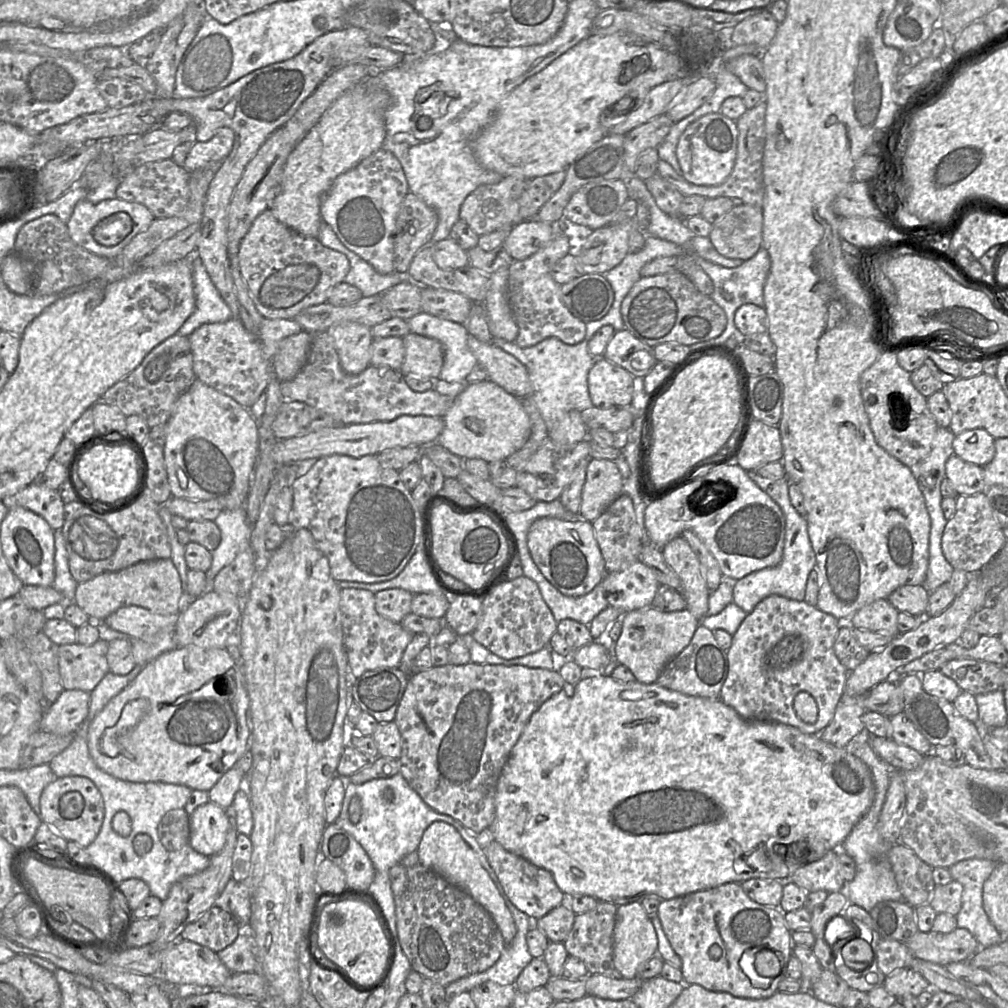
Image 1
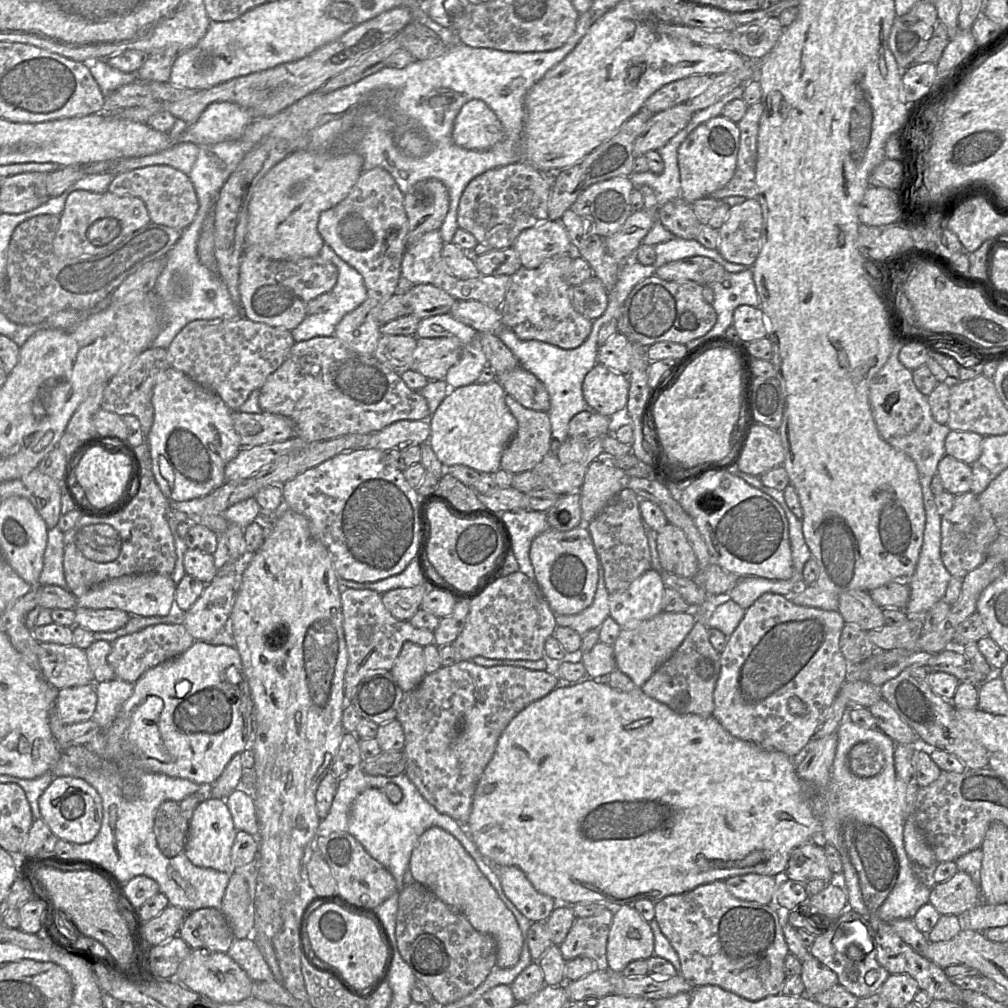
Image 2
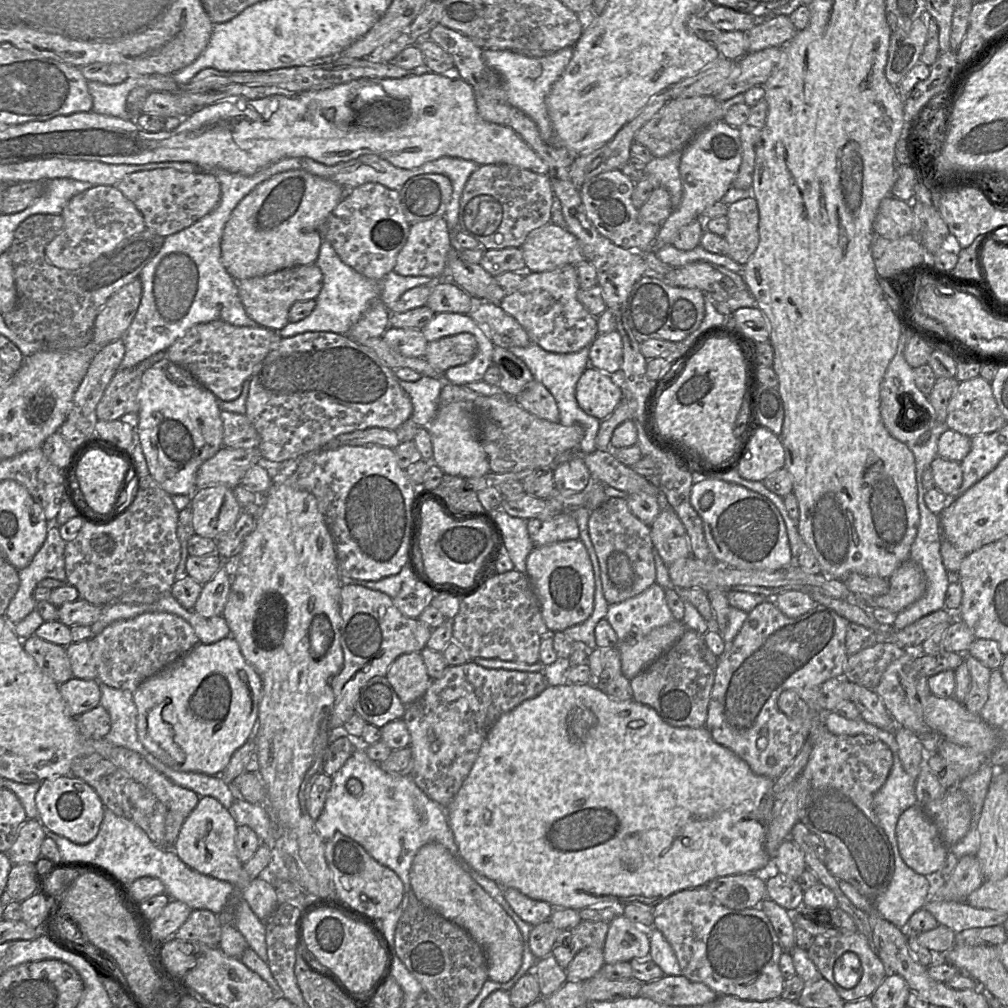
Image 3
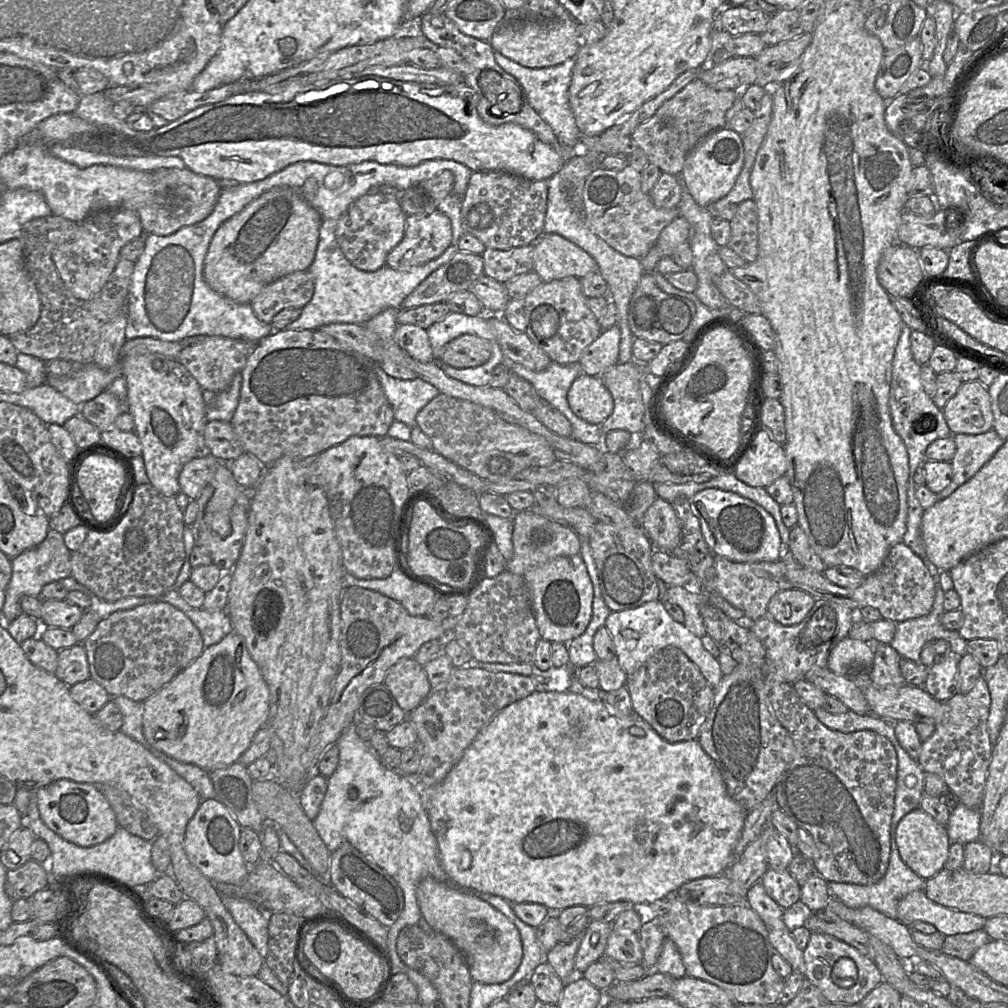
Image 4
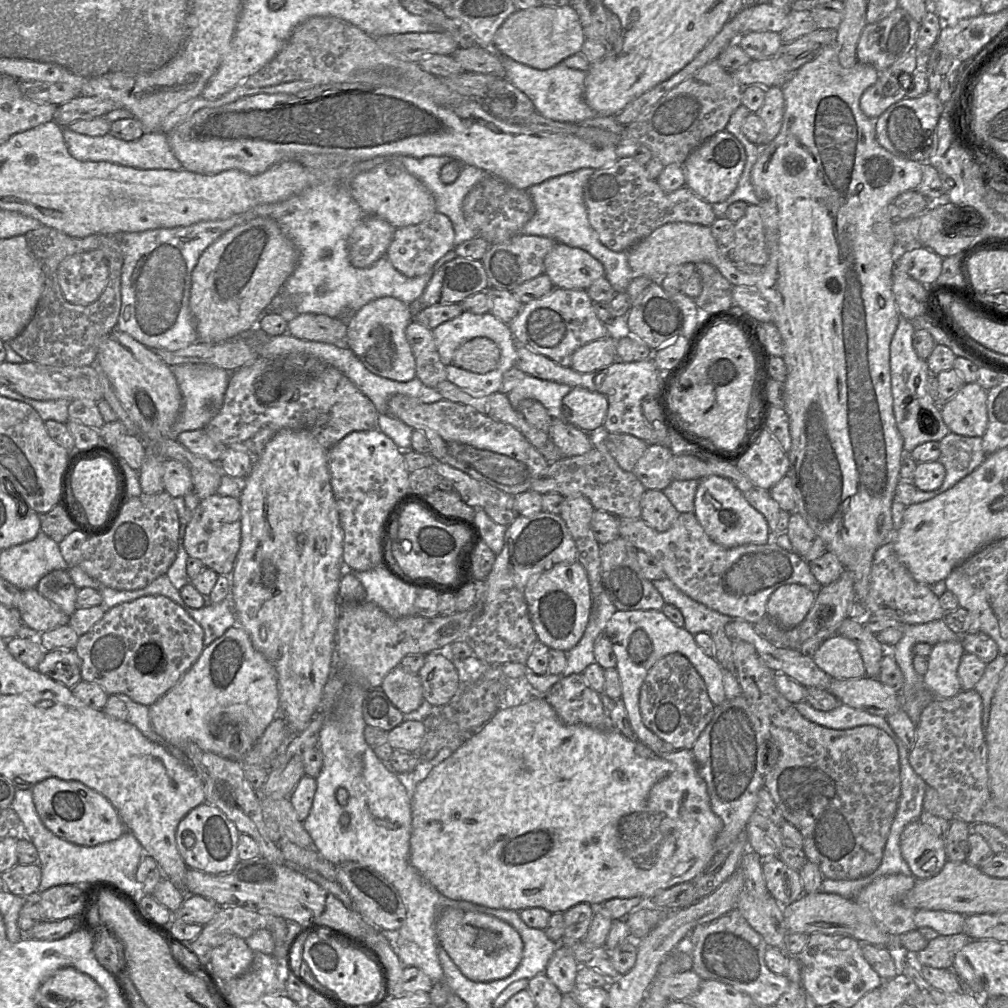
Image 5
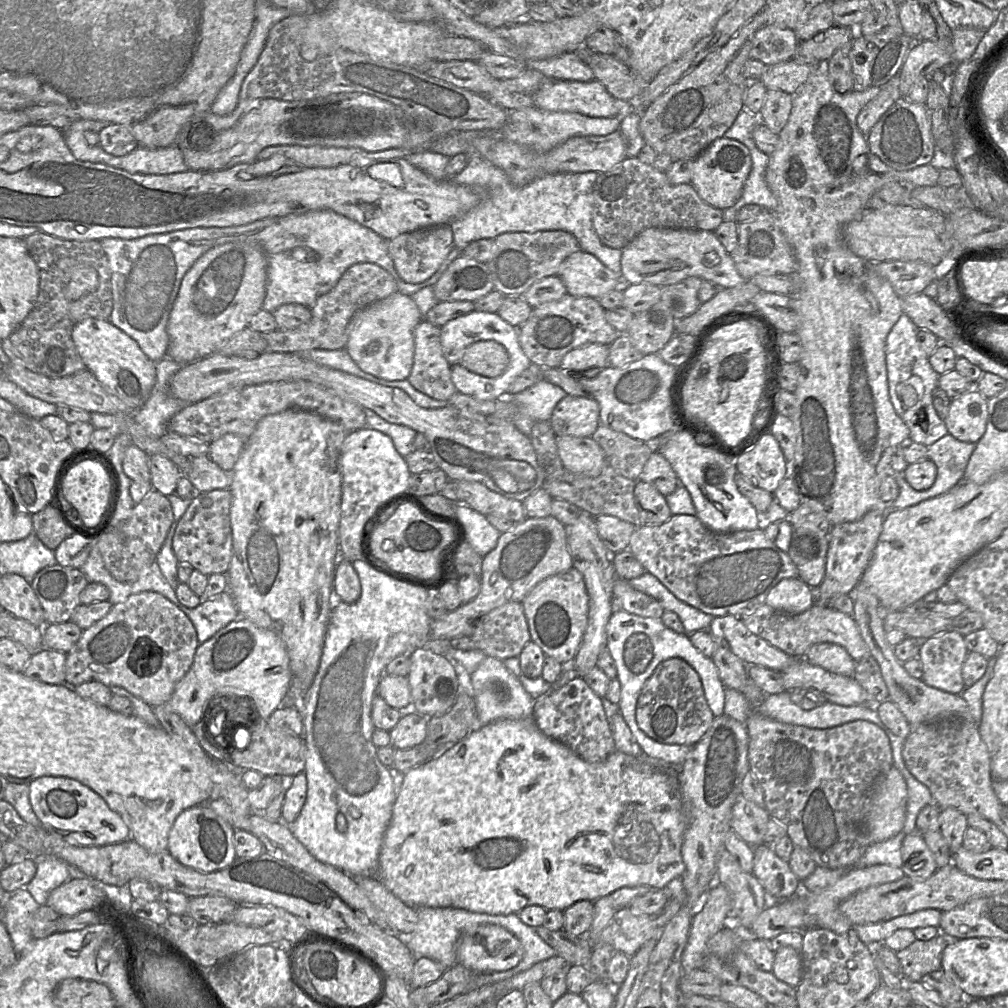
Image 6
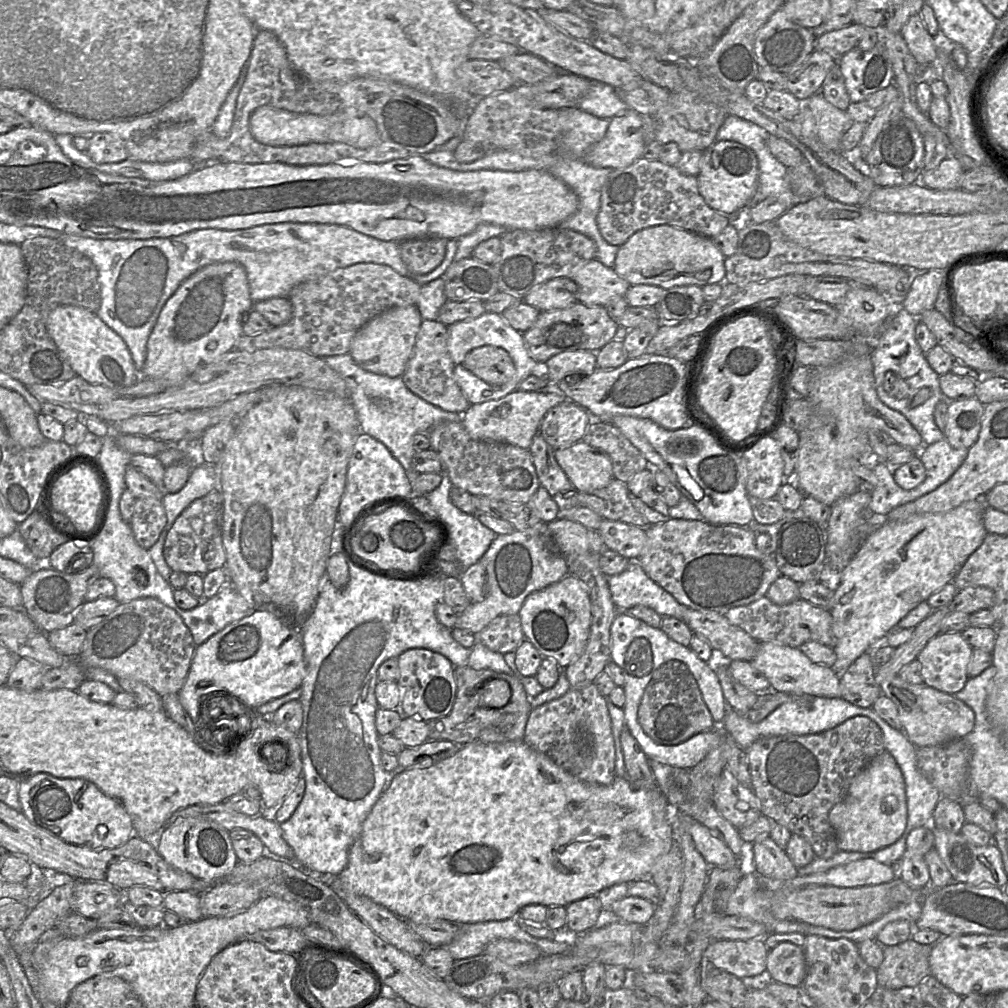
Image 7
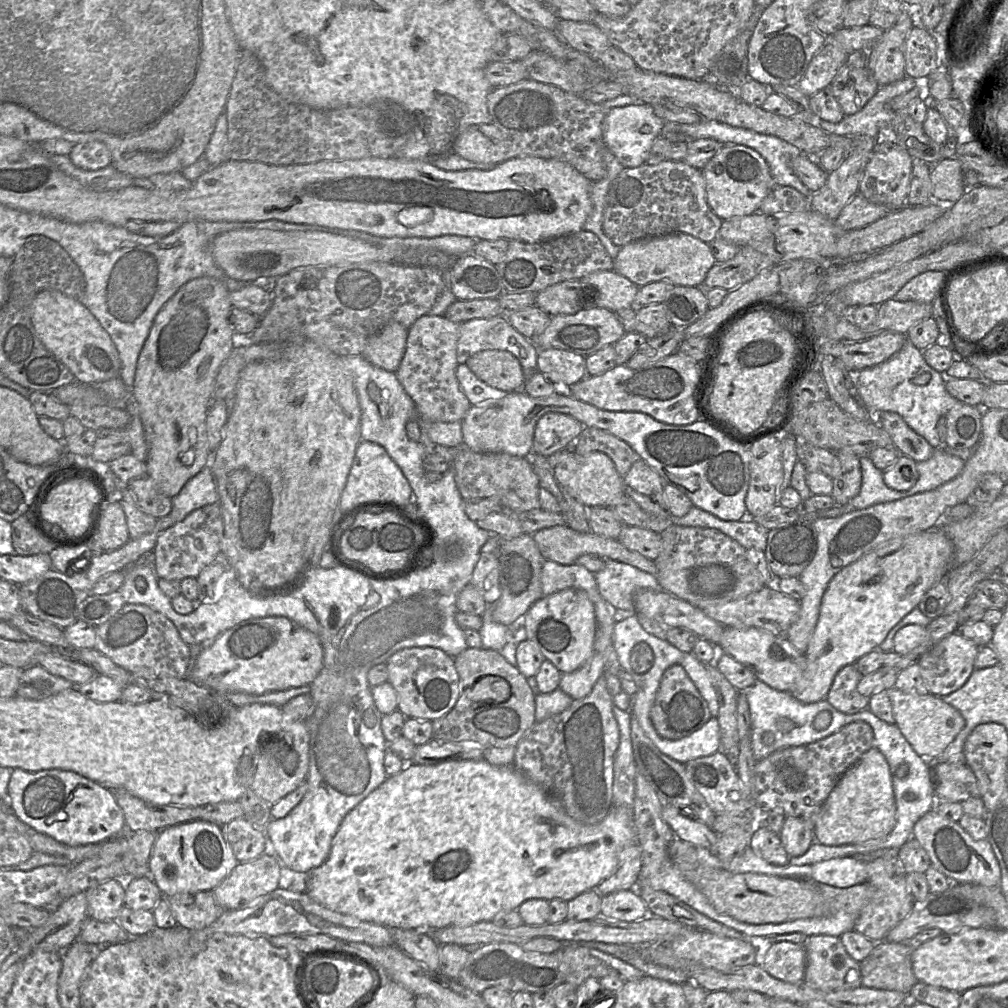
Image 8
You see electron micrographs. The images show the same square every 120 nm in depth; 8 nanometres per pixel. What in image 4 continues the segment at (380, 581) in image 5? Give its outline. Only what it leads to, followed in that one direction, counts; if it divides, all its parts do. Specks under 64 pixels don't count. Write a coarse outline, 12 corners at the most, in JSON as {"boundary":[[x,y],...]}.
{"boundary":[[401,569],[383,579],[346,572],[344,587],[378,592],[399,603],[414,584]]}

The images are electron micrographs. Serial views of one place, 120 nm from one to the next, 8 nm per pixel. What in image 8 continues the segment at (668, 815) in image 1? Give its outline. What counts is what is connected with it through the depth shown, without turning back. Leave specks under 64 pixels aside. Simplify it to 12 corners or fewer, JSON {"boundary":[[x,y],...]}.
{"boundary":[[513,765],[400,772],[305,892],[466,927],[617,871],[631,808],[569,816]]}

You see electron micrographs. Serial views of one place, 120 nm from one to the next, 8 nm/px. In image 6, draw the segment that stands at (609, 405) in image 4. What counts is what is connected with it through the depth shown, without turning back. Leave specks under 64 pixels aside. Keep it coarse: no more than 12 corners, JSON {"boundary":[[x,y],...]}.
{"boundary":[[567,394],[549,423],[556,437],[591,437],[599,403]]}

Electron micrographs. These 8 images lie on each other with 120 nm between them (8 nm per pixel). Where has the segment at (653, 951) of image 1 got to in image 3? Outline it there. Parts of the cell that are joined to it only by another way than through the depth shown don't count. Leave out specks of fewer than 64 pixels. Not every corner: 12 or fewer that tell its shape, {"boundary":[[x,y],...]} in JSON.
{"boundary":[[618,914],[609,923],[604,962],[647,959],[650,930]]}

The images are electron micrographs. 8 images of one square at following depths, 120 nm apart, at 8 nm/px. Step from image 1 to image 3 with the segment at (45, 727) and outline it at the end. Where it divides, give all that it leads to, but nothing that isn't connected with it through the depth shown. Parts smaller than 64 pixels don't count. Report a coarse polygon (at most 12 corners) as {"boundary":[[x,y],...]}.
{"boundary":[[72,678],[59,687],[75,717],[100,705],[98,680]]}

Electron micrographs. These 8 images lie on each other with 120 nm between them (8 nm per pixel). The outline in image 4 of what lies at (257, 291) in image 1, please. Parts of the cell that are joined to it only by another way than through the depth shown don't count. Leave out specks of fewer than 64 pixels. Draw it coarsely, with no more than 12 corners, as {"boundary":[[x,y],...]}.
{"boundary":[[307,270],[285,275],[250,302],[271,324],[283,309],[302,309],[314,283]]}

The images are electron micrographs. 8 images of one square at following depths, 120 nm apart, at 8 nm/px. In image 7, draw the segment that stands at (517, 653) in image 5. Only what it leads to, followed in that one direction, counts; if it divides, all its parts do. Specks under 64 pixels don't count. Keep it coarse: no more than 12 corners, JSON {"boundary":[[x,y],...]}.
{"boundary":[[519,614],[499,616],[474,635],[502,655],[525,639]]}

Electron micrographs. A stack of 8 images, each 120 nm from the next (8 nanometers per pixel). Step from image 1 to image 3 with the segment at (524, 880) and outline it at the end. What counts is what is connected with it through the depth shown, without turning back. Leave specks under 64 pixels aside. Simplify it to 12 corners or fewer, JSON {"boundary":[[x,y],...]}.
{"boundary":[[503,888],[513,911],[531,926],[548,920],[549,903]]}

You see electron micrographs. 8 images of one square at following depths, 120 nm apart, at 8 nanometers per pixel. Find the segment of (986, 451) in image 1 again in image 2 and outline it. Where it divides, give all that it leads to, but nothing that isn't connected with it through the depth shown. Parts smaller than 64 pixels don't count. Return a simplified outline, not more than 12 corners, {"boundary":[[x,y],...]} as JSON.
{"boundary":[[950,430],[945,452],[971,465],[981,455],[983,436]]}

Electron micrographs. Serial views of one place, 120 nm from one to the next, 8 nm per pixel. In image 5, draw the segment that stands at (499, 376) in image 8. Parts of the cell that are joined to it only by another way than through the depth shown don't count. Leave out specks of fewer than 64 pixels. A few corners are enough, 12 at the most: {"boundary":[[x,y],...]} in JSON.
{"boundary":[[473,337],[454,351],[452,365],[478,375],[494,371],[501,350]]}

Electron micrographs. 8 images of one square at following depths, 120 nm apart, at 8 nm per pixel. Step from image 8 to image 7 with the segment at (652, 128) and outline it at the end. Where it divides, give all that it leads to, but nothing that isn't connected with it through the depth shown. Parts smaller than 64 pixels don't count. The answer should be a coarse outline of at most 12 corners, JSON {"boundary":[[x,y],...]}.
{"boundary":[[641,116],[611,118],[588,149],[596,168],[625,168],[643,156]]}

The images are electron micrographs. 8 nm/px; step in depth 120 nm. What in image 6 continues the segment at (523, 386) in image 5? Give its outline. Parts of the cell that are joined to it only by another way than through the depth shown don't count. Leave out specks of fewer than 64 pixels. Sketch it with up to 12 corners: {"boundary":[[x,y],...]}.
{"boundary":[[545,380],[509,395],[513,424],[531,435],[567,393]]}

